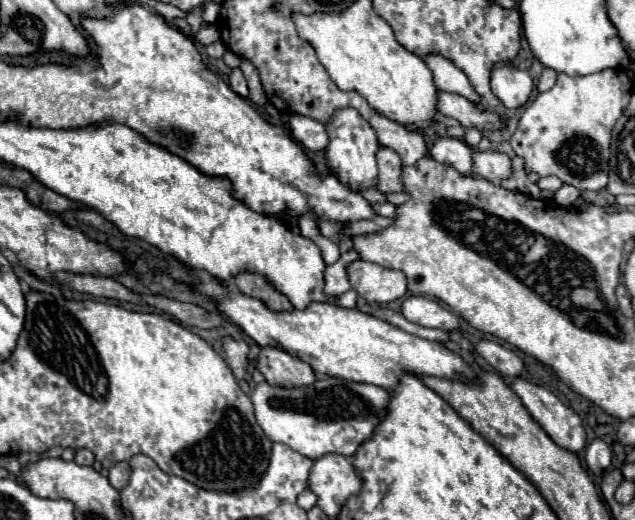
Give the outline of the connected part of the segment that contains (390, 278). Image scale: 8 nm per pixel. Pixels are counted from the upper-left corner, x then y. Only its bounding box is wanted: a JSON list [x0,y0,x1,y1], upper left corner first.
[347,259,407,305]

